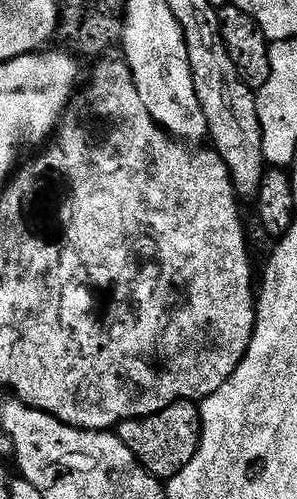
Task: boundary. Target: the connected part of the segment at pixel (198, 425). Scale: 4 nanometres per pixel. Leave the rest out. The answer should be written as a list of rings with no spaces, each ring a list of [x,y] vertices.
[[[183,399],[179,403],[161,409],[156,415],[149,415],[146,419],[130,419],[119,424],[117,434],[125,445],[137,457],[137,461],[160,481],[172,479],[193,457],[199,448],[199,438],[203,432],[203,422],[199,416],[200,404]]]

